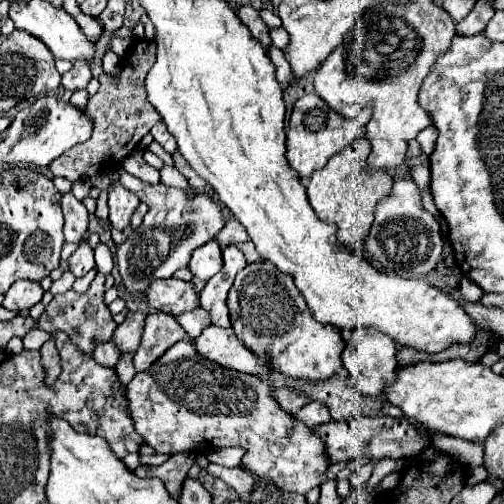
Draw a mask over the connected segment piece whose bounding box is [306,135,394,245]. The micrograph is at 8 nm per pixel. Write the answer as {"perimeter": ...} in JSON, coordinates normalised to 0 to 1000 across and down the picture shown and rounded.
{"perimeter":[[[710,268],[710,276],[702,284],[694,284],[683,300],[667,304],[643,335],[623,339],[607,383],[615,395],[619,415],[627,419],[631,435],[663,442],[671,450],[671,478],[679,486],[702,486],[710,478],[722,478],[734,446],[742,438],[742,415],[746,403],[766,391],[778,375],[778,351],[770,347],[770,339],[742,339],[738,347],[730,347],[730,304],[734,304],[734,284],[726,276],[726,268]]]}

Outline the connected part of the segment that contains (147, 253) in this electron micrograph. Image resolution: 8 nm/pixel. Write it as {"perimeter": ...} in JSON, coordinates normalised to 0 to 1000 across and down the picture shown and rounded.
{"perimeter":[[[238,331],[234,339],[238,339],[238,363],[262,383],[270,383],[278,399],[294,407],[294,431],[286,431],[282,446],[270,458],[258,458],[250,478],[230,486],[230,498],[226,498],[242,565],[262,589],[286,593],[290,573],[302,558],[317,550],[325,554],[341,550],[353,534],[373,526],[381,498],[389,490],[413,482],[437,462],[437,454],[444,450],[444,435],[437,423],[440,415],[437,415],[437,403],[421,399],[413,387],[389,383],[377,395],[361,375],[329,371],[321,363],[310,363],[310,367],[286,363],[266,347],[258,347],[246,331]]]}

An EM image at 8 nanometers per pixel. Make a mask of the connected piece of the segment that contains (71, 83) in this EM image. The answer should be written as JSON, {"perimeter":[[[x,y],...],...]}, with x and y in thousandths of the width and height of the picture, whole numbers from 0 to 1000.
{"perimeter":[[[163,119],[145,125],[135,145],[121,151],[121,169],[139,181],[149,181],[171,173],[171,165],[183,155],[177,129]]]}

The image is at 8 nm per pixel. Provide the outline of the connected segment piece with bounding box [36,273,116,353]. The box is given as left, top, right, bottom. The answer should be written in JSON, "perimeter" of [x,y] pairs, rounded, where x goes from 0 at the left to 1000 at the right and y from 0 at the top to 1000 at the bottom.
{"perimeter":[[[194,542],[187,550],[187,558],[179,562],[179,573],[171,581],[151,581],[151,577],[135,577],[135,581],[123,581],[123,585],[111,585],[87,613],[79,637],[71,637],[71,645],[91,657],[91,661],[107,661],[107,657],[127,657],[163,696],[171,700],[183,700],[187,688],[194,681],[206,681],[214,673],[222,673],[226,665],[226,653],[230,653],[230,641],[222,637],[222,625],[210,609],[206,597],[208,581],[208,546]]]}

